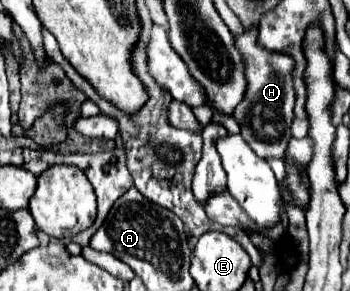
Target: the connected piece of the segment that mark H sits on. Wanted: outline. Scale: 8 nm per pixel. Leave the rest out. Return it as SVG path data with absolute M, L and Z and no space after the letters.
M249 30L237 36L237 48L241 50L247 62L247 80L249 90L245 100L235 108L233 118L241 126L243 140L251 146L251 150L261 156L263 160L277 158L287 162L287 146L291 140L291 120L293 120L293 104L295 104L295 90L293 90L293 60L279 52L269 52L257 44L257 30Z

